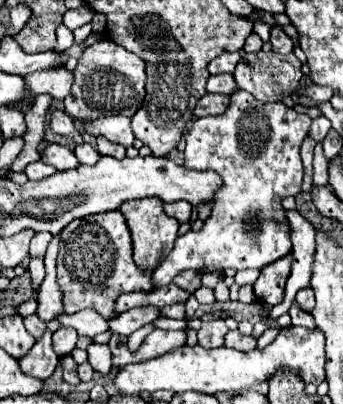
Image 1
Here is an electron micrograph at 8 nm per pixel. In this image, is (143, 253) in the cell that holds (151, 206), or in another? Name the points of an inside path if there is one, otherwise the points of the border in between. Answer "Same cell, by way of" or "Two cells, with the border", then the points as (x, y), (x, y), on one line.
Same cell, by way of (145, 230)

